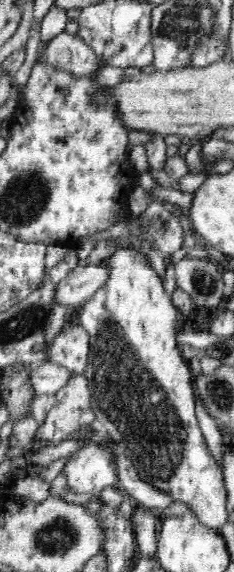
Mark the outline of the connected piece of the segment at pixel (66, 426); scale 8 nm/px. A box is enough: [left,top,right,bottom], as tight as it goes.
[33,374,95,449]

